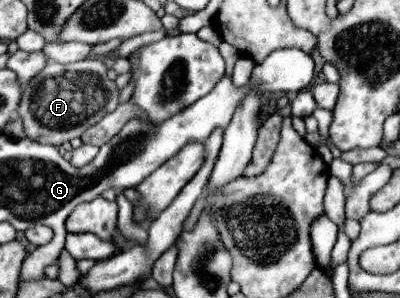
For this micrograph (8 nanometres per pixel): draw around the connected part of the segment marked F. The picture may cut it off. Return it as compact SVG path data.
M88 57L70 65L48 63L24 87L18 117L28 139L60 147L62 143L80 137L106 113L112 113L118 107L118 95L120 91L116 89L114 81L106 77L106 65L102 59Z

